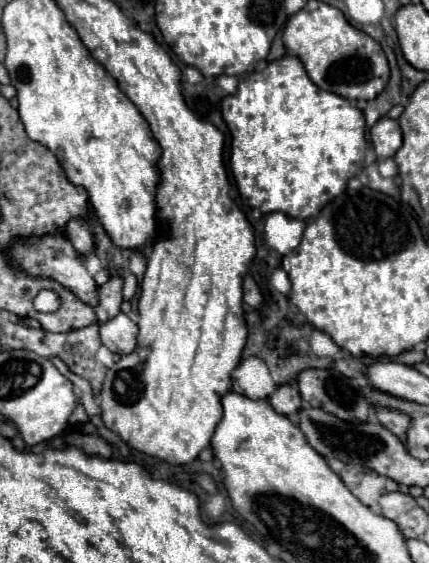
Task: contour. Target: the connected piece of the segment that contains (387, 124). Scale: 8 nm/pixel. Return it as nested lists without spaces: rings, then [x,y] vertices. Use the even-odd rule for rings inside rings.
[[[381,118],[371,128],[371,142],[375,146],[377,160],[387,160],[387,158],[395,156],[395,152],[403,144],[399,122],[397,120],[391,120],[391,118]]]

